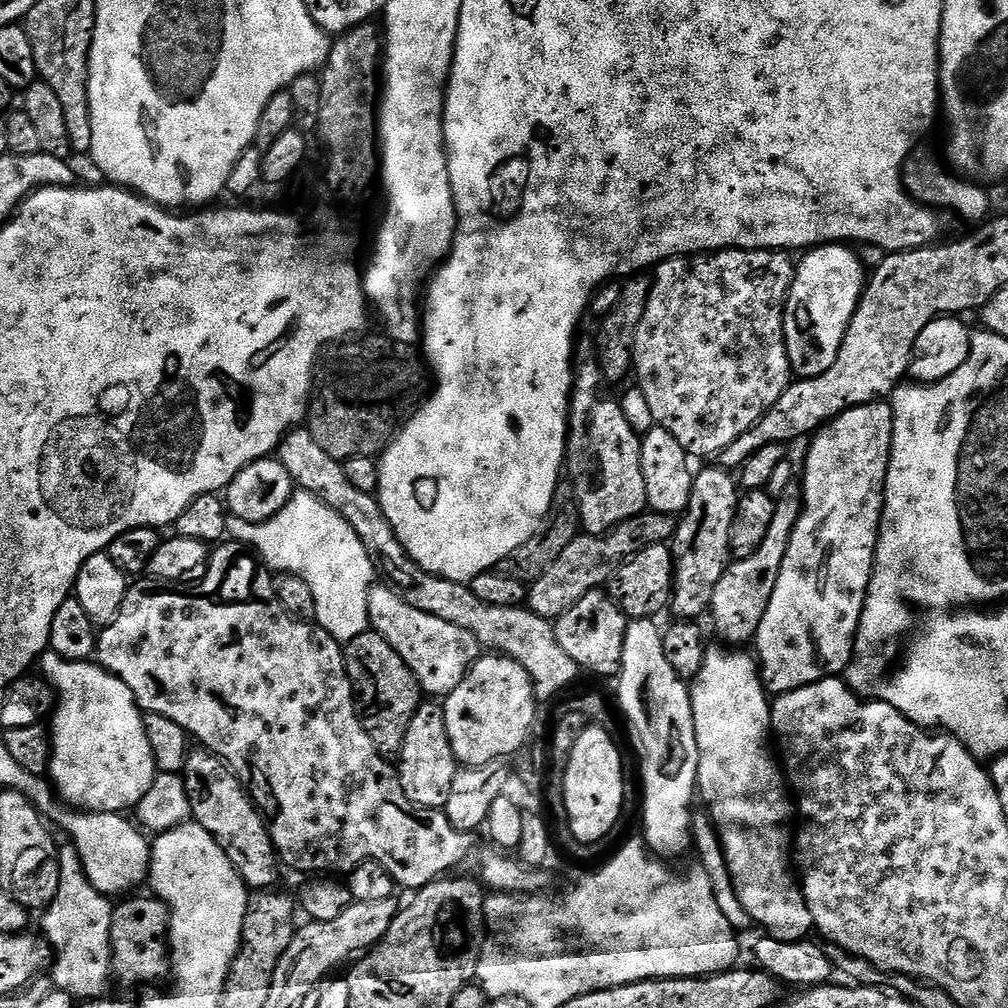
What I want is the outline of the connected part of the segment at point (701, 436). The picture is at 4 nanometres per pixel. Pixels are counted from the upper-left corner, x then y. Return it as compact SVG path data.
M729 248L723 252L710 252L694 256L675 256L673 260L663 260L654 269L652 289L646 302L646 314L642 314L642 326L638 326L638 338L634 342L634 380L638 389L646 396L647 405L653 414L653 422L657 428L670 430L674 438L678 438L681 446L688 451L689 457L719 457L730 442L742 438L746 430L750 430L765 414L786 394L794 379L792 363L786 350L784 337L784 308L788 305L788 295L796 277L796 264L789 253L784 250L741 250Z

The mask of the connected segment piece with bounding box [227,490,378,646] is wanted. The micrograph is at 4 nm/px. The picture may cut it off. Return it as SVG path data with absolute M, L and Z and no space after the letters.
M296 490L286 506L282 506L282 510L274 514L274 518L261 524L247 524L245 520L232 518L228 521L227 531L232 536L236 535L233 537L239 543L254 550L273 573L289 572L302 578L302 582L310 586L310 594L314 594L316 607L315 623L340 645L346 645L358 638L358 634L369 631L370 594L378 580L377 566L370 558L366 546L362 546L362 538L358 538L354 526L350 526L350 522L346 522L346 518L342 518L333 508L326 506L326 502L322 502L314 494Z

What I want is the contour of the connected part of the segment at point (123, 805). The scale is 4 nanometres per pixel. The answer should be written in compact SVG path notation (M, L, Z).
M51 650L45 651L44 655L40 657L38 668L41 668L39 671L42 673L43 679L51 684L52 691L56 694L56 707L50 717L50 735L52 737L50 780L58 793L59 799L81 812L118 812L124 814L129 810L135 809L136 804L142 802L142 797L146 794L146 790L150 790L150 786L158 773L154 762L154 754L150 754L150 742L146 739L144 717L140 707L136 704L136 699L130 690L130 686L126 686L126 682L122 682L122 678L118 678L113 672L108 672L105 668L101 668L99 663L93 662L91 659L67 660Z

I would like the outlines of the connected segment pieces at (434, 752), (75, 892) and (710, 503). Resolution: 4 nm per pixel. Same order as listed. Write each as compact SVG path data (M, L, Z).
M436 702L421 703L414 714L414 722L410 722L410 730L406 730L406 742L398 757L398 775L406 798L418 806L443 810L457 771L450 738L446 734L443 707Z
M71 846L61 847L58 894L43 913L44 932L42 931L43 939L47 940L51 955L54 957L50 964L50 979L55 991L70 994L77 1002L95 1000L105 995L104 987L107 986L108 980L110 981L112 970L110 926L113 907L113 901L109 897L103 896L94 886L90 886L76 849Z
M713 466L701 472L699 469L693 475L688 511L679 517L676 534L670 541L672 561L676 567L670 612L676 620L699 621L700 615L711 609L714 590L733 559L731 528L741 495L737 477L727 468Z

